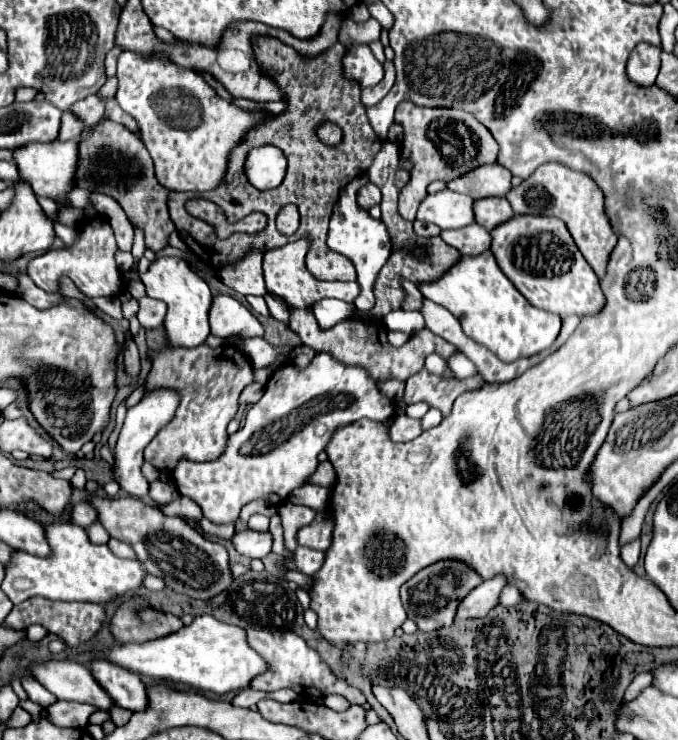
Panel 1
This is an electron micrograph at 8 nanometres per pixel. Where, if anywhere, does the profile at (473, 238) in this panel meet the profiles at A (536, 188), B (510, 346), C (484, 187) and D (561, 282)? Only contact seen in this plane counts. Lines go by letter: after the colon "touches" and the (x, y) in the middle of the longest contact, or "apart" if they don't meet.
A: apart
B: touches (475, 254)
C: apart
D: touches (490, 240)

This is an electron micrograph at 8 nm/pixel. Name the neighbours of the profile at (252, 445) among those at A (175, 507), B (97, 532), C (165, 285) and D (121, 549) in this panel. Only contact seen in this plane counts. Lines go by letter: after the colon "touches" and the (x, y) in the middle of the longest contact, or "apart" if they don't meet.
A: touches (195, 502)
B: apart
C: apart
D: apart

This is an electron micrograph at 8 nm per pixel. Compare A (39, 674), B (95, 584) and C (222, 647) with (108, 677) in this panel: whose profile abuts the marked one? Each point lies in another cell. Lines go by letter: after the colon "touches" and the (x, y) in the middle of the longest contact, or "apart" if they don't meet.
A: touches (100, 685)
B: apart
C: touches (118, 665)

